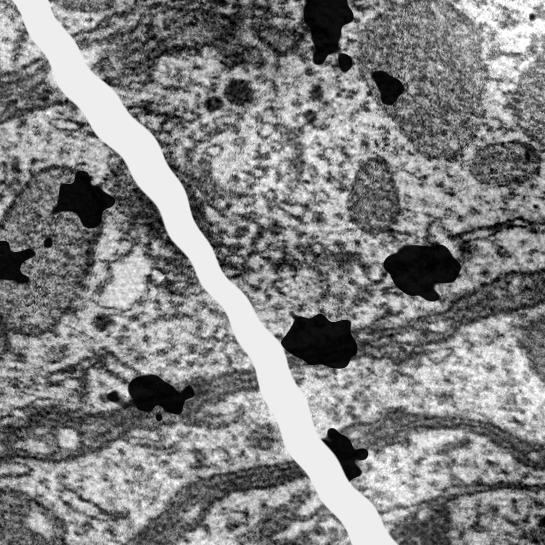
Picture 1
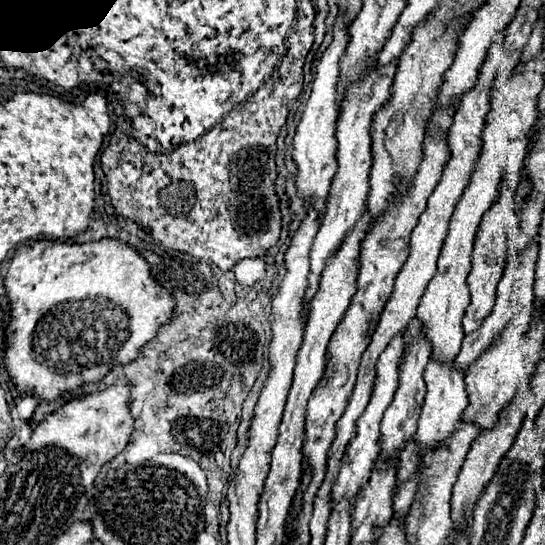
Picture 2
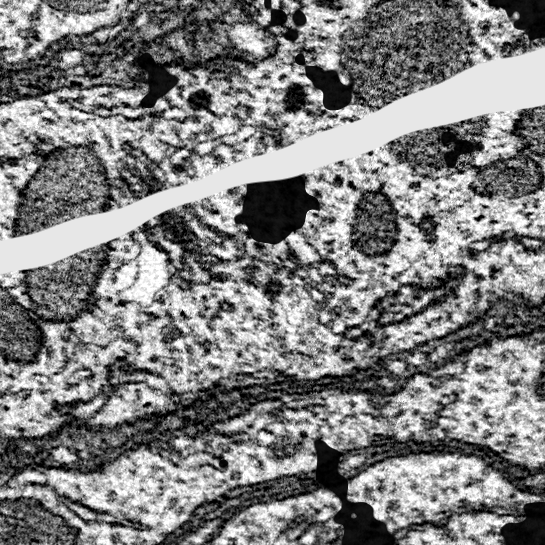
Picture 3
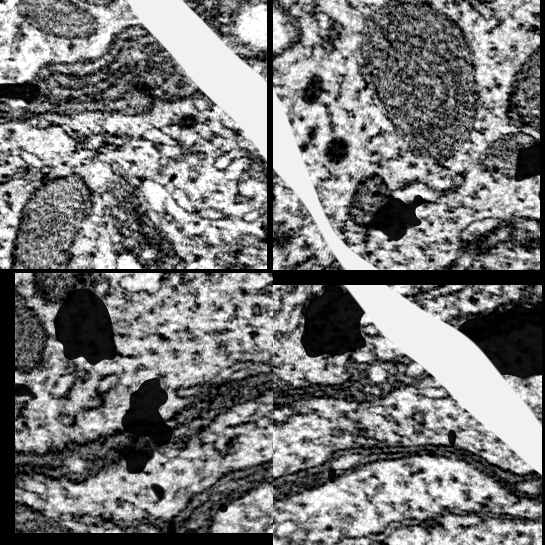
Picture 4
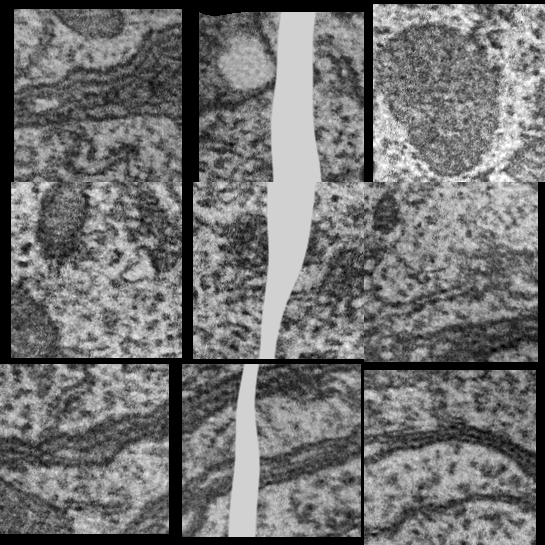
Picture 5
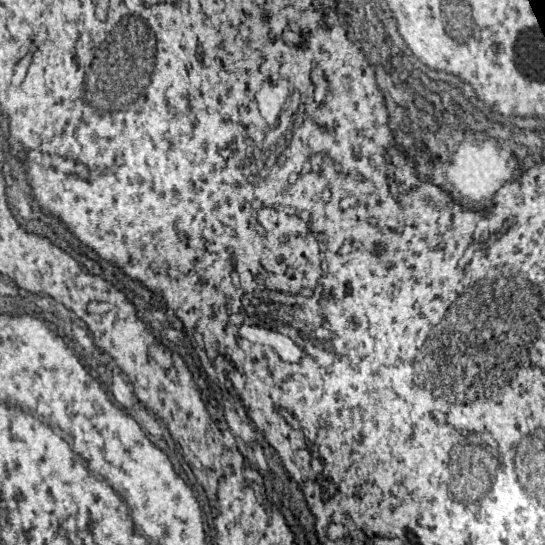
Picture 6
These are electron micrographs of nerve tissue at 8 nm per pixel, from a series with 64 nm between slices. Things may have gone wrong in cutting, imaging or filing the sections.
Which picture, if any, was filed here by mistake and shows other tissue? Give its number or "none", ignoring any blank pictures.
2

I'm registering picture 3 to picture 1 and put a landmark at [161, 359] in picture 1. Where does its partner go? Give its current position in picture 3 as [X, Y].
[178, 359]

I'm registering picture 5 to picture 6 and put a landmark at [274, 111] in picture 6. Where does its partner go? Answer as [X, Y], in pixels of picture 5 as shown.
[121, 205]

